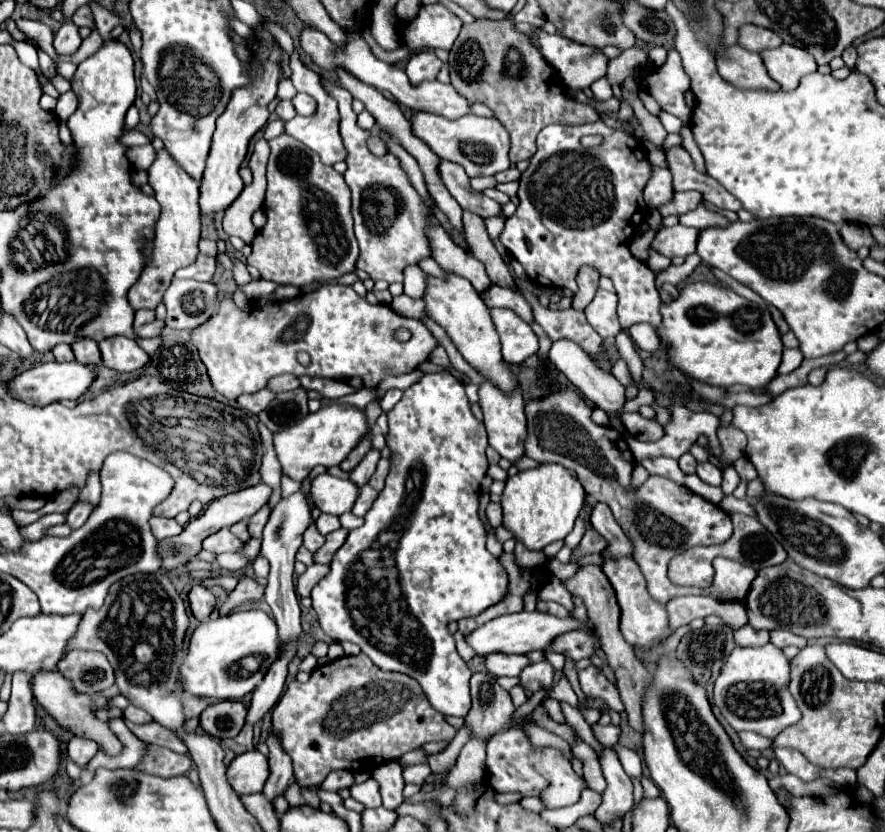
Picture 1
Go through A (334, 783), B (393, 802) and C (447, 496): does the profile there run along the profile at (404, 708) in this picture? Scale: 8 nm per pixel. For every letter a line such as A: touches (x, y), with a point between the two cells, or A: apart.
A: touches (335, 771)
B: touches (384, 762)
C: touches (409, 676)

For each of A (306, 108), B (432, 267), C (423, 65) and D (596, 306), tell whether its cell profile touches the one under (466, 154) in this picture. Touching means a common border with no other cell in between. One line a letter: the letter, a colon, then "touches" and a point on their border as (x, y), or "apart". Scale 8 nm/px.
A: apart
B: apart
C: apart
D: apart

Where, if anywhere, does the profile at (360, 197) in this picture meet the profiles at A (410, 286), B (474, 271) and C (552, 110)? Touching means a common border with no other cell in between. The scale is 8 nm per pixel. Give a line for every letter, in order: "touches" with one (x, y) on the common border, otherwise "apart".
A: touches (406, 269)
B: touches (428, 235)
C: apart

